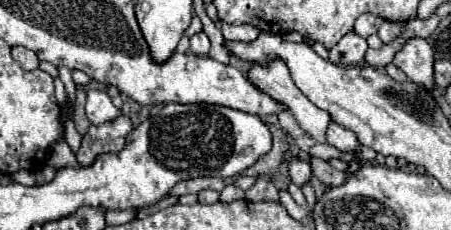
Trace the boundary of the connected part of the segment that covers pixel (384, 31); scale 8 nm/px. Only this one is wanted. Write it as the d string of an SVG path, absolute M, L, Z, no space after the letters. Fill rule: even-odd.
M383 22L383 26L379 28L379 38L381 38L381 42L383 44L389 44L391 40L395 40L399 34L401 34L401 30L403 30L403 22Z

